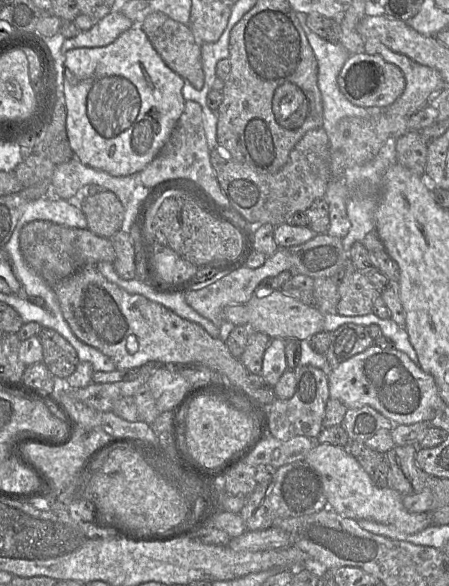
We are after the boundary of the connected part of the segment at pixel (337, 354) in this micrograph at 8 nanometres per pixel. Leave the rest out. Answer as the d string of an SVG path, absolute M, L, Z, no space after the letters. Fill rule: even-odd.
M347 323L330 333L331 343L324 356L332 368L365 351L375 343L362 325Z

